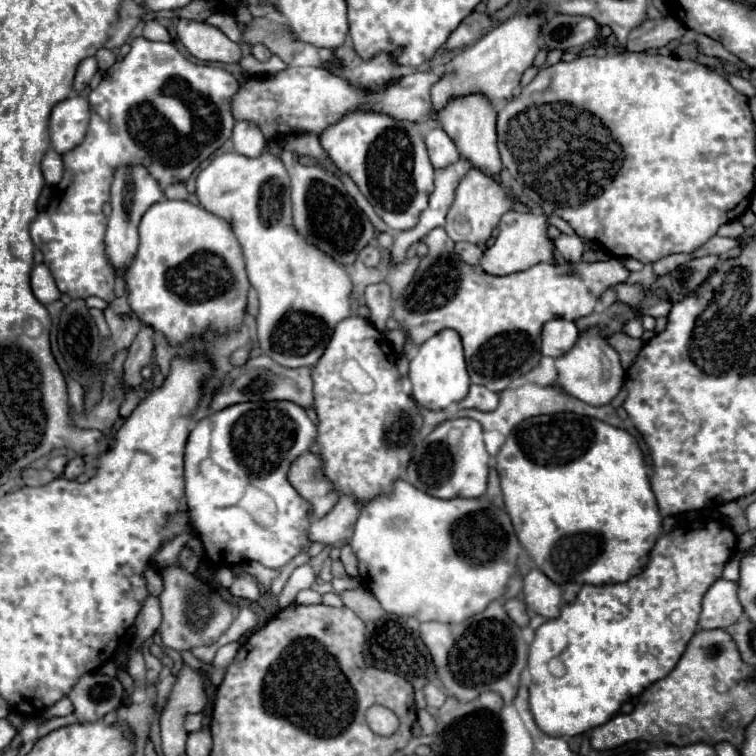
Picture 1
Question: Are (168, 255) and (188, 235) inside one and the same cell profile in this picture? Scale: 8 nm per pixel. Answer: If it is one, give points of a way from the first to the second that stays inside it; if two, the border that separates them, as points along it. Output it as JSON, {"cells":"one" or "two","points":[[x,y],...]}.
{"cells":"one","points":[[172,240]]}

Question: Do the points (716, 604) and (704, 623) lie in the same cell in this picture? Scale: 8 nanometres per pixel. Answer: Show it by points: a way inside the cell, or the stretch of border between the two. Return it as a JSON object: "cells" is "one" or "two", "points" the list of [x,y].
{"cells":"one","points":[[715,622]]}

